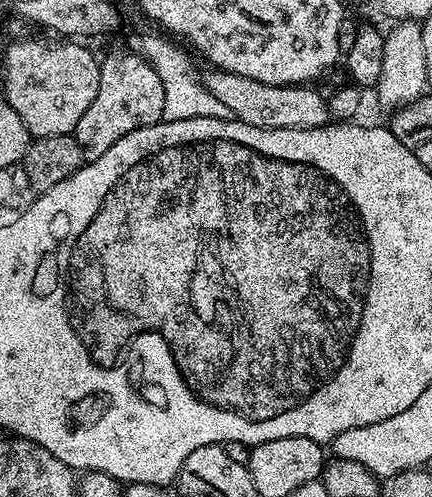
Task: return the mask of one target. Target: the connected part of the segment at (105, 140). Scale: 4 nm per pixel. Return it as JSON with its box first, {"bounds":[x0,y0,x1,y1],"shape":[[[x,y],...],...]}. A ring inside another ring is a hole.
{"bounds":[75,50,166,161],"shape":[[[135,50],[112,51],[103,56],[100,64],[100,80],[98,81],[98,97],[86,109],[82,121],[78,121],[75,137],[82,149],[85,160],[91,161],[102,157],[114,141],[122,141],[126,133],[134,133],[134,129],[149,127],[164,119],[166,96],[162,90],[162,77]]]}

